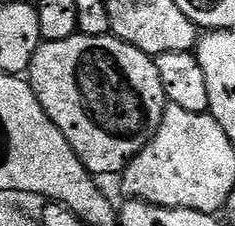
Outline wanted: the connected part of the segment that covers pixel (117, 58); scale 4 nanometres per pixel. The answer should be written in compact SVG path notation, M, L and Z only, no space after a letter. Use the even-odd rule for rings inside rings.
M77 33L66 41L41 42L26 75L42 109L50 121L58 125L62 137L70 141L70 149L78 153L82 165L86 165L93 177L119 176L128 163L151 142L162 125L166 100L155 58L142 53L142 49L134 49L134 45L111 33L98 37Z

